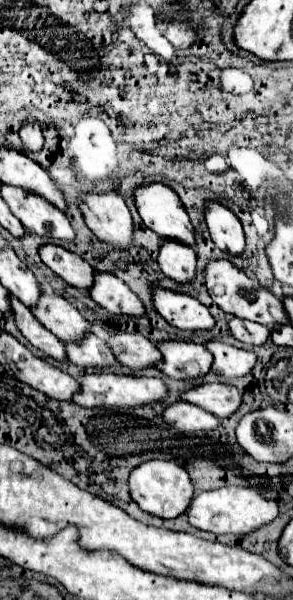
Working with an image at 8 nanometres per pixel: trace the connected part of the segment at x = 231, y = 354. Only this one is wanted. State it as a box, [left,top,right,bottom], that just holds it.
[205,341,257,379]

